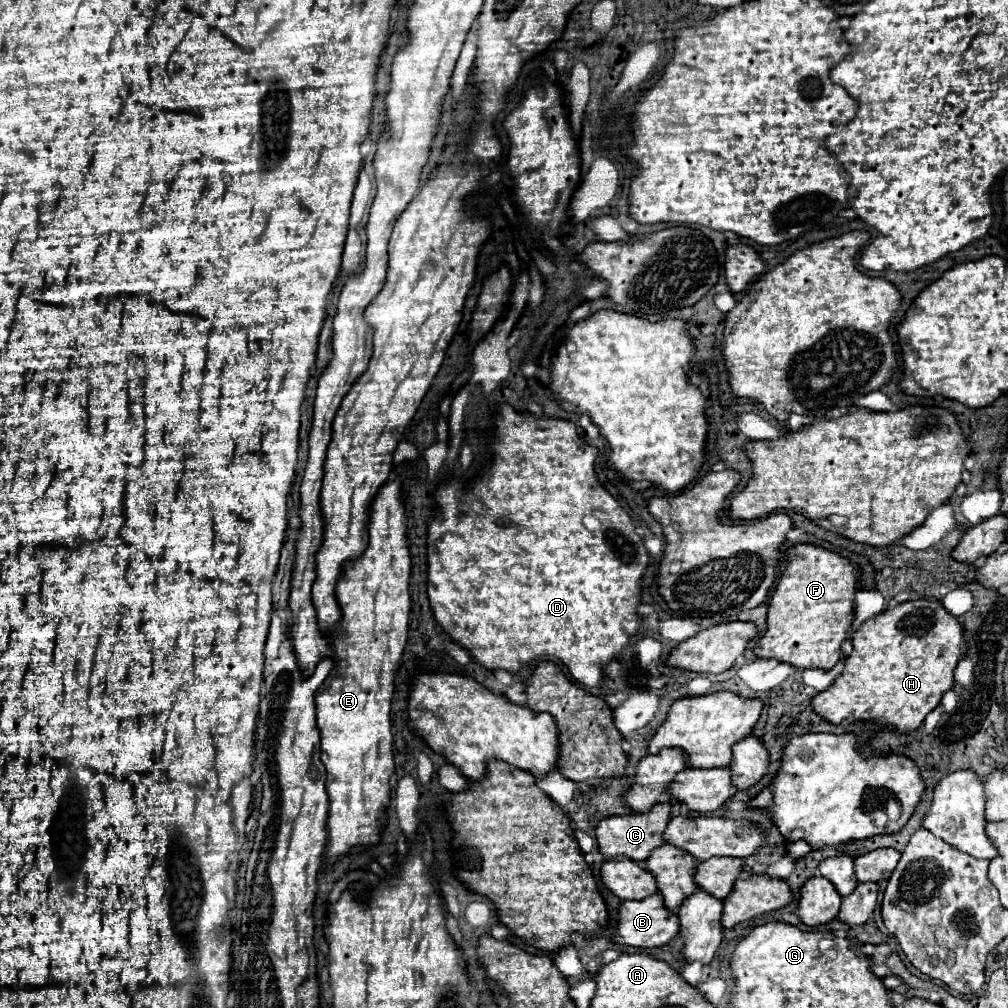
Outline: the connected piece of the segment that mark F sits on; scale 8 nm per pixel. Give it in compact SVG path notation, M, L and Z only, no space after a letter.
M815 544L789 548L787 566L771 594L767 630L755 646L757 658L775 658L797 668L833 668L841 660L841 644L853 628L853 598L859 580L859 568L837 552Z

